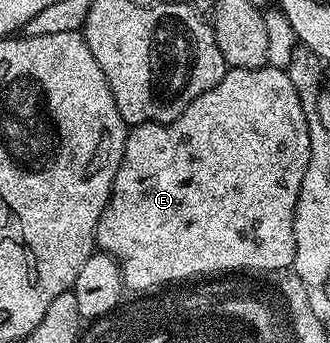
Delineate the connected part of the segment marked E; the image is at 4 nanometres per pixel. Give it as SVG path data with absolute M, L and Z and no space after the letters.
M267 64L256 68L255 70L236 70L233 68L227 69L225 76L220 80L220 84L216 84L216 88L208 88L208 92L204 92L200 96L196 96L196 100L185 103L182 106L182 115L171 122L146 122L143 126L133 127L127 133L126 147L122 153L122 159L118 165L118 171L114 177L114 189L110 193L110 203L106 206L106 211L100 216L98 221L98 232L96 235L96 246L99 251L105 252L118 260L119 266L122 268L122 281L127 287L130 286L134 290L148 290L150 292L153 286L159 288L169 287L171 284L182 284L185 278L194 280L201 274L211 276L221 275L223 272L254 272L250 270L267 271L285 271L287 268L293 267L294 257L296 256L296 236L294 235L294 213L298 210L298 197L300 196L300 188L304 184L304 168L308 168L308 148L310 141L308 140L308 120L304 116L304 108L300 96L296 96L296 88L292 84L292 80L286 74L285 69L281 65Z

